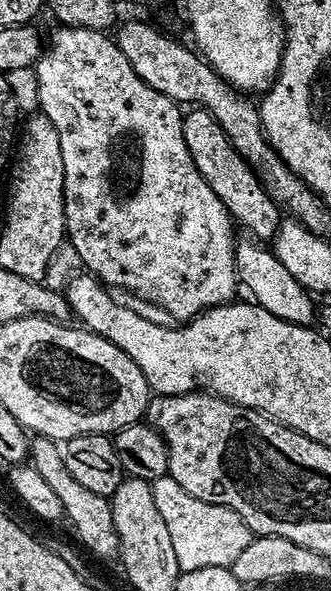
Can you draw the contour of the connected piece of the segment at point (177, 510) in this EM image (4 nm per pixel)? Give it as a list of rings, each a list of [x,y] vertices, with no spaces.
[[[169,474],[151,480],[151,484],[154,505],[158,505],[162,521],[166,521],[170,541],[174,544],[174,557],[178,557],[181,572],[207,567],[231,568],[238,553],[242,553],[242,549],[250,545],[254,537],[253,531],[229,507],[207,503],[186,493],[186,489],[182,489],[182,485],[178,485],[178,481],[174,481]]]

